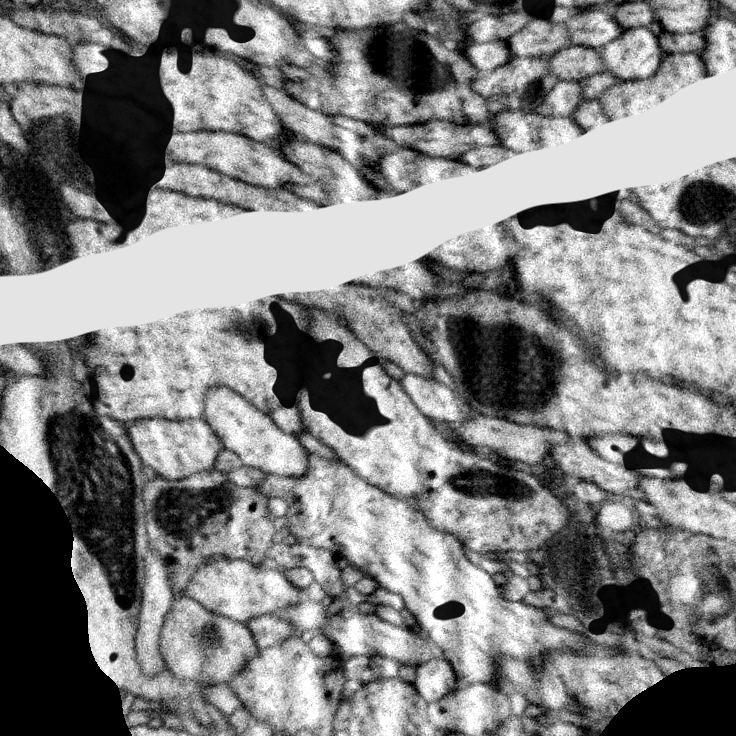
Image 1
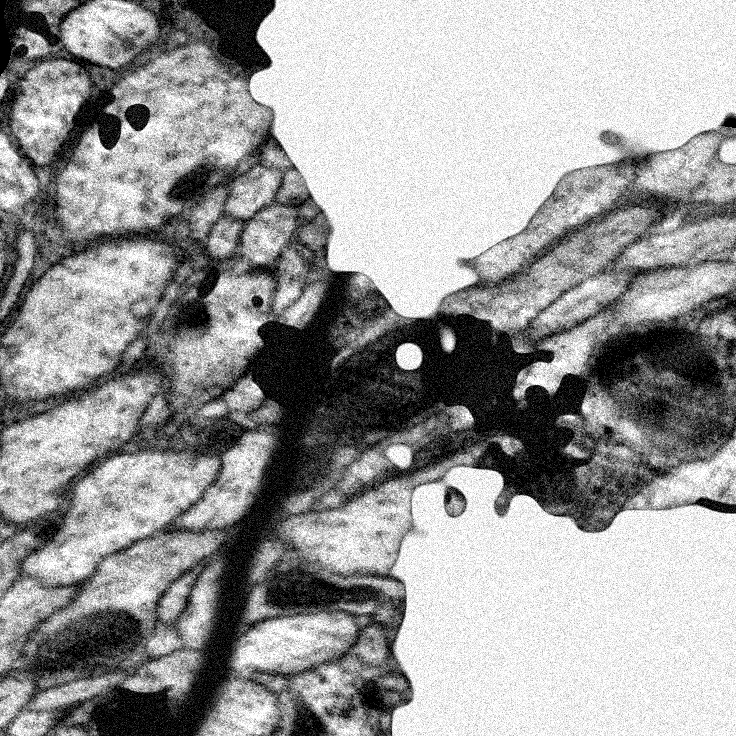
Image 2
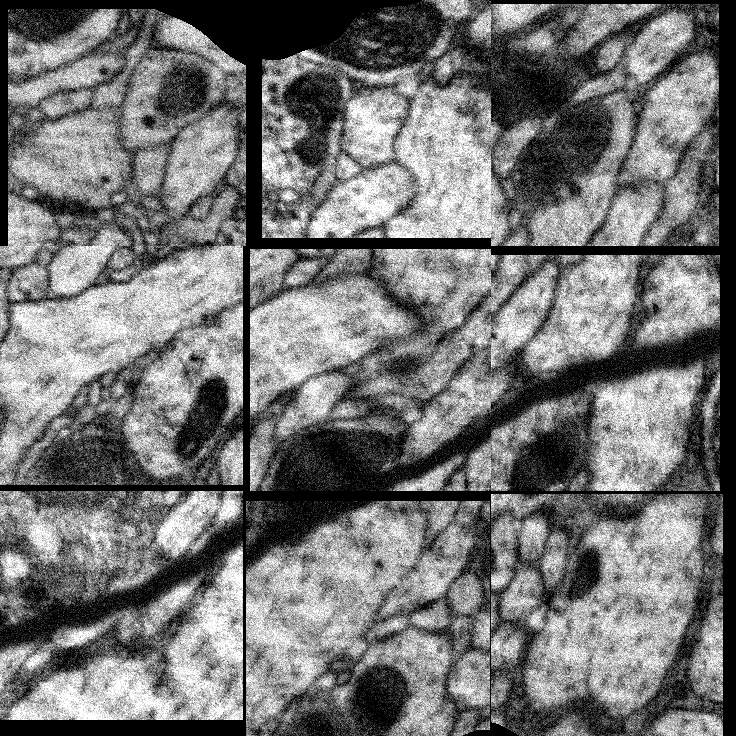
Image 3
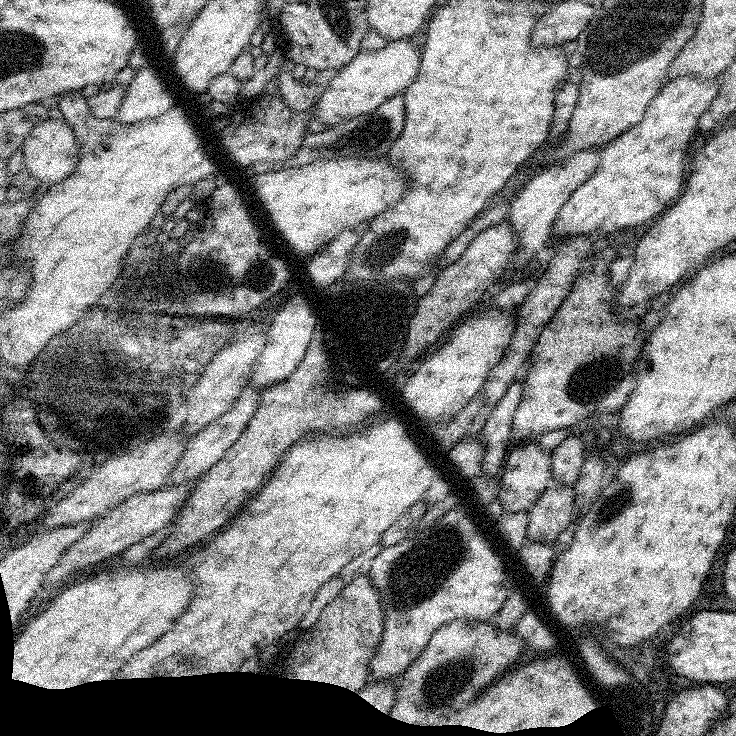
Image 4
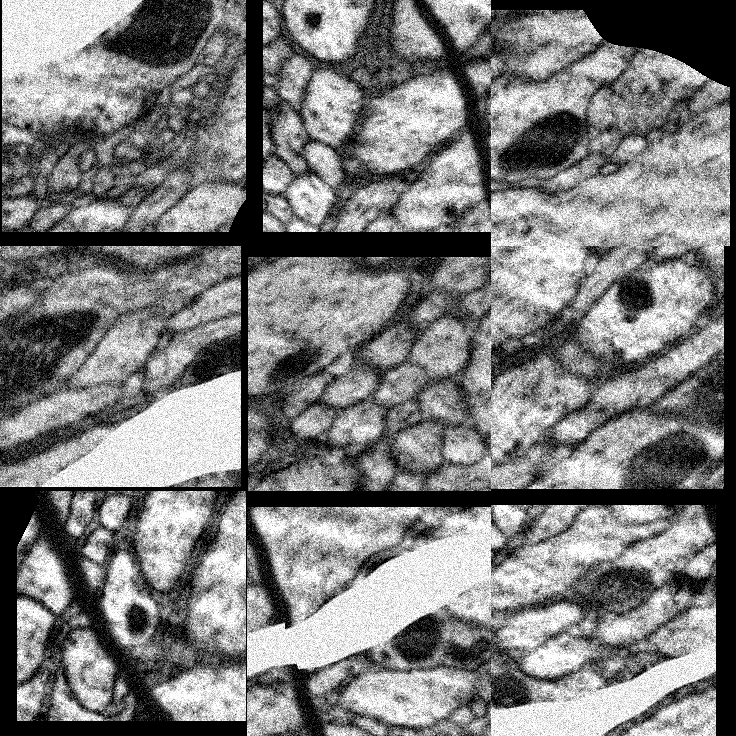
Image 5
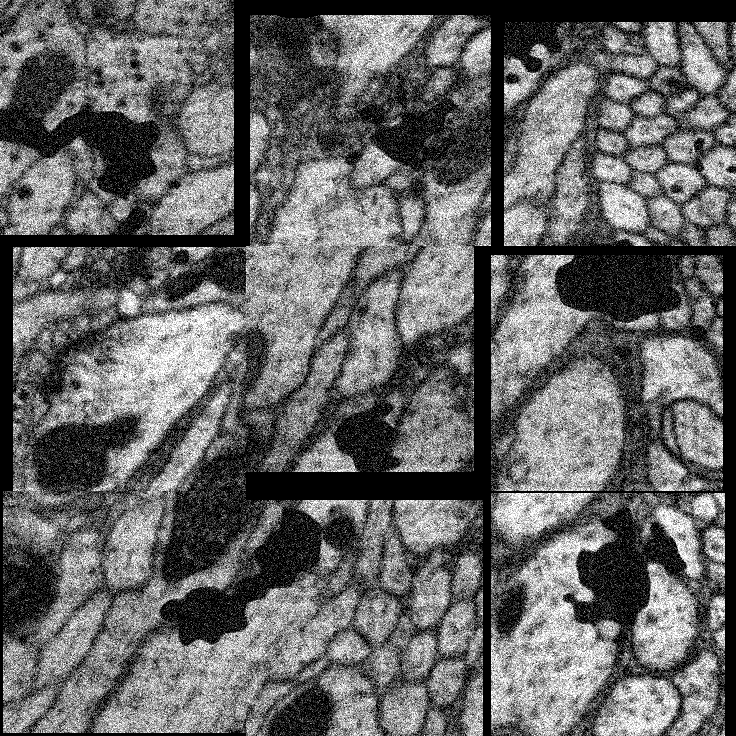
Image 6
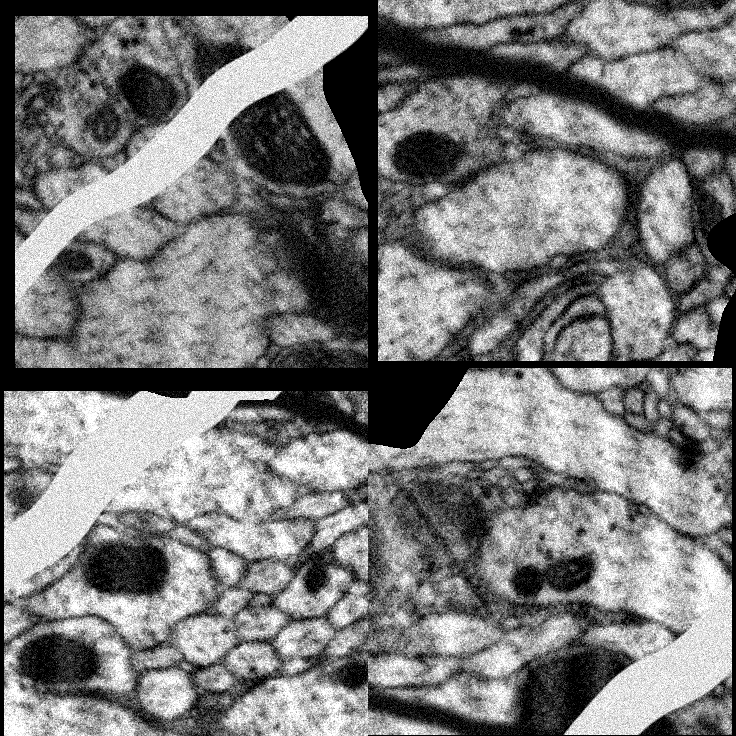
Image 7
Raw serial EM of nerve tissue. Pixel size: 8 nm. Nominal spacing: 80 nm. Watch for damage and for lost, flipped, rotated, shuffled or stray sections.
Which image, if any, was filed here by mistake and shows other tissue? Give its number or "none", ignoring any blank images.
none

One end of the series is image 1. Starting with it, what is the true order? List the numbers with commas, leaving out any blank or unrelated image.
1, 3, 7, 4, 2, 6, 5

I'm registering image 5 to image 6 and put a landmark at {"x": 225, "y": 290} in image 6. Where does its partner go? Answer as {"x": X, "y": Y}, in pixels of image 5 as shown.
{"x": 429, "y": 629}

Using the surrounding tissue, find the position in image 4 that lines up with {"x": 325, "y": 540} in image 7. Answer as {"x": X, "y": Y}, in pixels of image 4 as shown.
{"x": 507, "y": 424}

